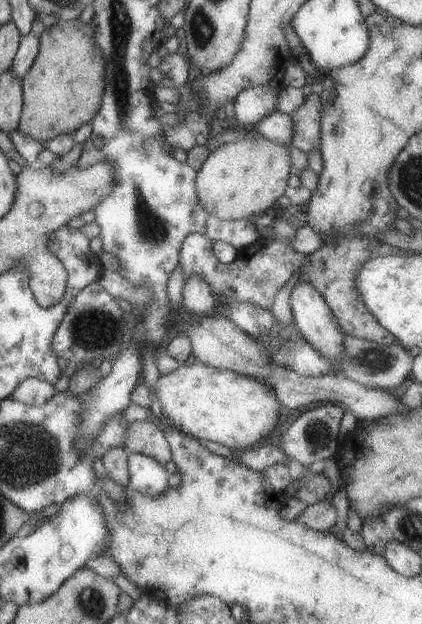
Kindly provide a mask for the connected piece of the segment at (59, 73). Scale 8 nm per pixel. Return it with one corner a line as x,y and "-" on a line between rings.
80,18
58,20
56,25
48,27
40,35
39,52
28,73
23,77
23,102
21,120
17,131
30,135
39,141
51,140
59,135
74,133
81,125
88,124
100,109
105,90
106,64
101,57
100,48
94,43
95,23
83,23

